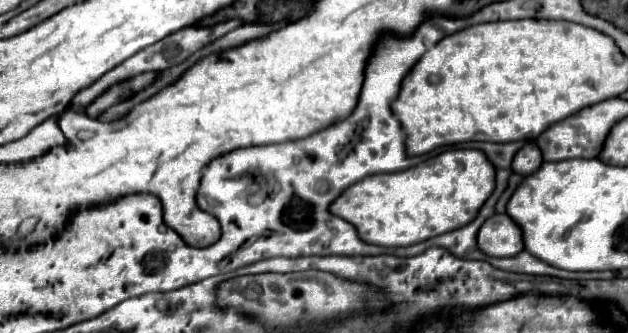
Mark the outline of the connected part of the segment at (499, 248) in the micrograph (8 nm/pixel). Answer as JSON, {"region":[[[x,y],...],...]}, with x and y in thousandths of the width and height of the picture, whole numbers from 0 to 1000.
{"region":[[[787,643],[780,649],[768,685],[761,691],[761,745],[774,769],[822,769],[831,757],[831,703],[828,685],[815,667],[809,643]]]}

